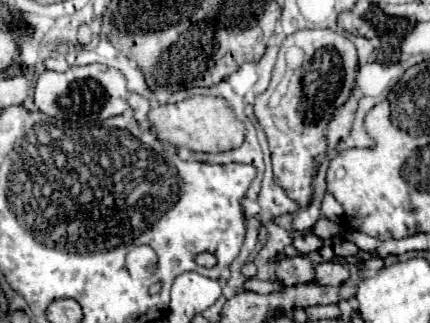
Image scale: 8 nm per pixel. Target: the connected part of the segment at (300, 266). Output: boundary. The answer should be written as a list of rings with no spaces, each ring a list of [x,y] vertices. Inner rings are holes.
[[[304,255],[286,257],[276,265],[276,277],[286,287],[310,283],[314,281],[314,265]]]

